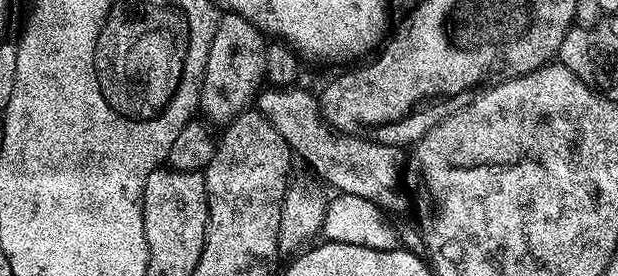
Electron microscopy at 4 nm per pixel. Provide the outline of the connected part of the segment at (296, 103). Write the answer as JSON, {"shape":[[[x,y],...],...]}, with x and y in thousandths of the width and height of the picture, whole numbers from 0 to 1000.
{"shape":[[[489,308],[466,315],[432,312],[414,348],[414,395],[435,438],[440,467],[460,496],[477,565],[482,562],[503,605],[506,630],[523,667],[555,707],[574,707],[599,721],[620,757],[644,764],[650,750],[650,707],[644,696],[646,536],[620,518],[604,518],[555,475],[542,475],[521,417],[521,377]]]}

